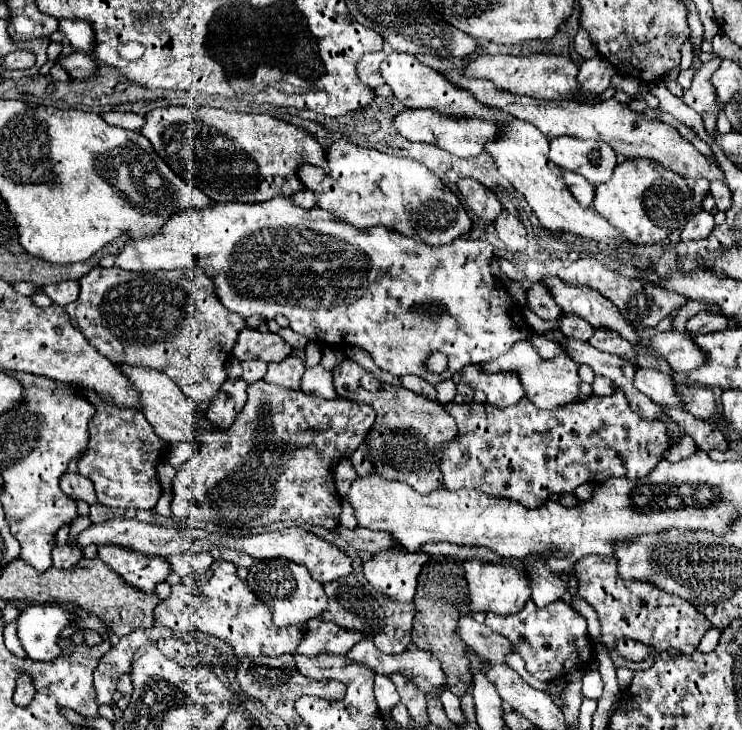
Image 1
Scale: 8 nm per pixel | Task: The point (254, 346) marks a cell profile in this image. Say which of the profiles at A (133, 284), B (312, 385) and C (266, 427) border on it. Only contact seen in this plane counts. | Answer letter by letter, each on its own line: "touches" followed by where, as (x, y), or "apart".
A: touches (236, 340)
B: apart
C: apart

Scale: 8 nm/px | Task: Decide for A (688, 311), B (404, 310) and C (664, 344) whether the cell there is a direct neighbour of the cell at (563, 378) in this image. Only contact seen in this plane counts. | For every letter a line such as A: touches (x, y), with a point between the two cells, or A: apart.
A: apart
B: touches (532, 344)
C: apart

